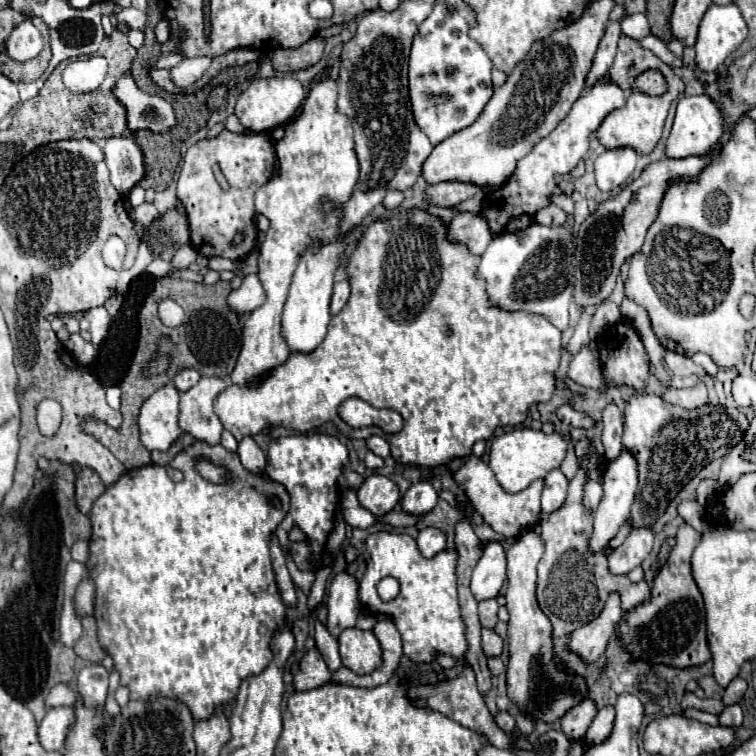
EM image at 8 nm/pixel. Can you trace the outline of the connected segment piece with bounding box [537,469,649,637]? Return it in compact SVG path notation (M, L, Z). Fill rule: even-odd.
M579 469L569 481L569 495L563 507L559 507L545 521L541 521L537 529L545 541L545 553L537 567L537 599L543 613L553 625L553 637L569 635L577 627L593 621L603 611L611 593L619 593L623 611L631 611L649 595L649 585L645 581L631 583L627 575L609 573L605 549L601 549L599 553L589 549L589 539L593 535L593 513L583 505L583 491L587 479L587 471Z

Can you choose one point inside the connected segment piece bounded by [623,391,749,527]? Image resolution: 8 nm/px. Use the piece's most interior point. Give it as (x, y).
(671, 444)

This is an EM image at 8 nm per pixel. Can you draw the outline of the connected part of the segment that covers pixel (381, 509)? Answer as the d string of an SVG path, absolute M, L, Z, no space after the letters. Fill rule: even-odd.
M373 473L359 487L357 499L375 517L381 517L381 515L389 513L395 507L395 503L399 501L399 489L391 479L383 477L379 473Z

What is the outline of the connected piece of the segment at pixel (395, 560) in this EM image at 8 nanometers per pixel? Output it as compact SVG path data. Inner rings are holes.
M379 531L367 537L365 541L369 551L369 561L365 575L359 585L359 605L369 615L389 615L403 639L403 653L413 665L431 663L435 655L451 655L457 661L463 661L467 655L465 639L465 621L461 615L457 599L457 551L443 549L435 557L423 557L417 549L417 541L407 533ZM383 577L395 577L401 585L399 595L383 603L375 591L375 585Z

